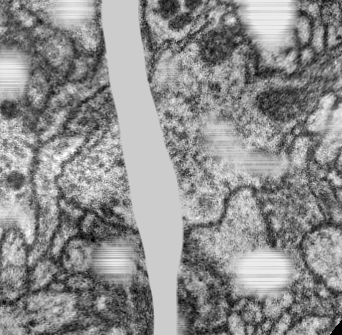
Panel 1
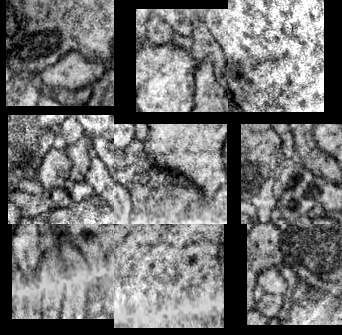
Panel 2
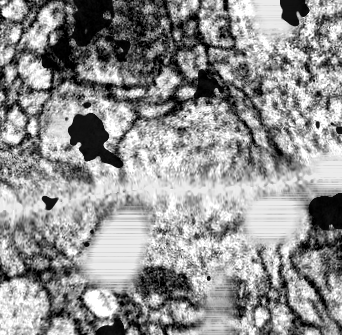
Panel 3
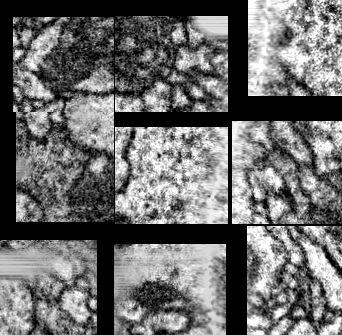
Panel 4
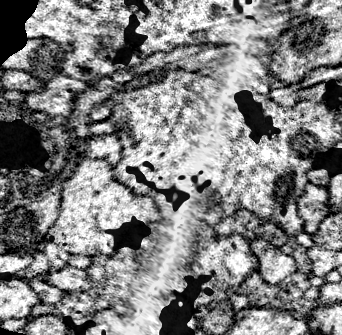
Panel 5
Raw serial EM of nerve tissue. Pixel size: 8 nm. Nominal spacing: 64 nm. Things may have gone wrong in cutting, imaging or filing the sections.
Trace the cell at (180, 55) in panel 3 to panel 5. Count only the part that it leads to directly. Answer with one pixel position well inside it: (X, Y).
(53, 100)

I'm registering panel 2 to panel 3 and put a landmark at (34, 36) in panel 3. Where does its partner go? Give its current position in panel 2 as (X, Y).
(256, 242)

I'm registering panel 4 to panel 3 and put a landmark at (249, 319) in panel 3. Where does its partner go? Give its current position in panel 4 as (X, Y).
(261, 288)

